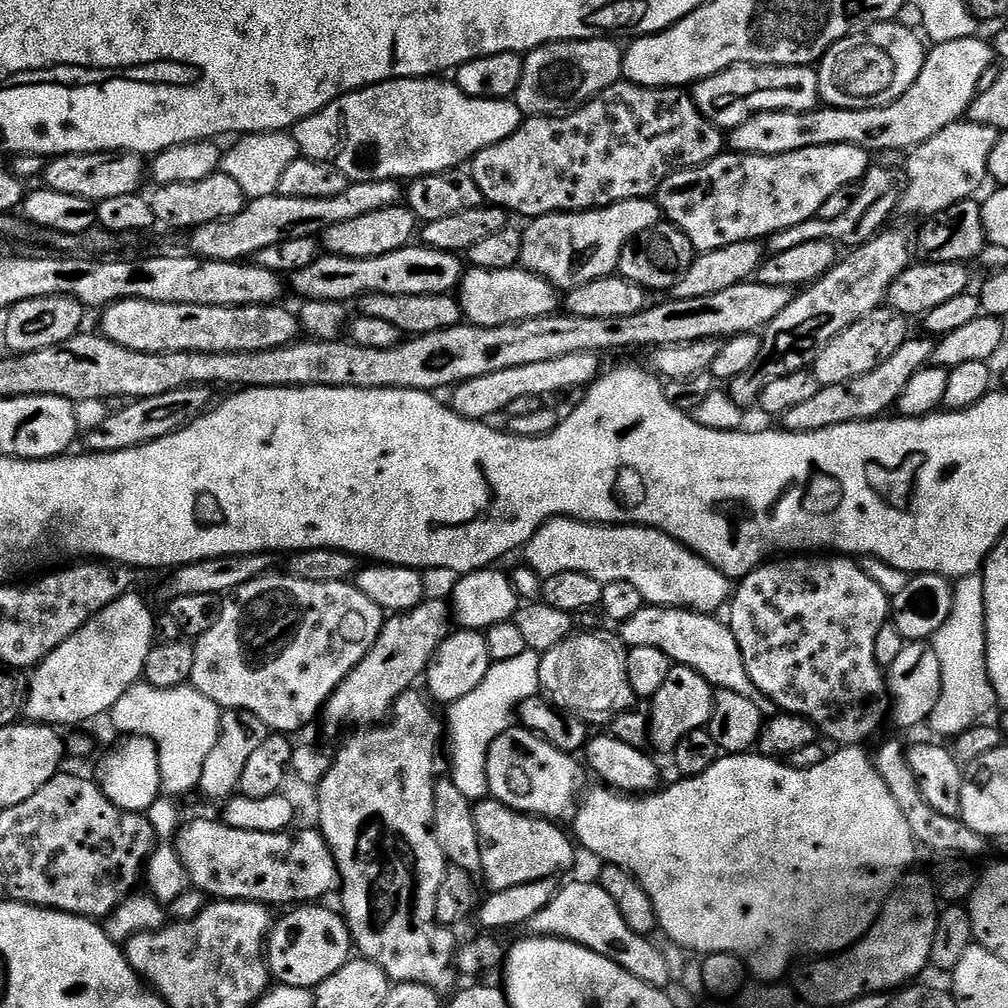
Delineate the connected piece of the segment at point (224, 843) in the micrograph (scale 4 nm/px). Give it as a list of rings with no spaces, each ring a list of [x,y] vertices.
[[[216,820],[181,823],[174,839],[191,887],[200,889],[208,898],[303,906],[323,901],[327,892],[337,891],[340,875],[330,846],[319,830],[300,832],[297,836],[292,830],[251,832]]]

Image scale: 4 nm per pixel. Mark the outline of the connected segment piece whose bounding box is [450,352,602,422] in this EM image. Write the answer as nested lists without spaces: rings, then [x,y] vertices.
[[[594,352],[566,354],[566,358],[550,358],[550,362],[534,362],[531,366],[514,366],[514,370],[498,370],[498,374],[482,374],[482,378],[470,378],[451,389],[450,407],[453,412],[467,420],[491,421],[491,416],[509,411],[518,398],[535,401],[535,396],[554,398],[559,389],[569,386],[587,388],[601,375],[601,357]]]

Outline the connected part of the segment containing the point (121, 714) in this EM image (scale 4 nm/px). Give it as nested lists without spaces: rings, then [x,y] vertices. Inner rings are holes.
[[[141,682],[118,698],[110,719],[120,734],[145,736],[156,744],[163,791],[167,795],[169,792],[172,796],[180,796],[199,785],[202,762],[206,762],[206,754],[210,754],[210,750],[214,750],[214,742],[218,742],[221,715],[221,708],[197,688],[185,686],[158,690]]]

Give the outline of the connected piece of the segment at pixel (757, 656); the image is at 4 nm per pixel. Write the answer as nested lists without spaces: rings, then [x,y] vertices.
[[[792,554],[787,558],[776,558],[771,562],[765,562],[735,585],[726,612],[732,615],[730,627],[742,650],[746,674],[752,679],[754,686],[762,690],[762,694],[766,694],[776,703],[777,709],[811,720],[817,733],[821,737],[829,736],[834,742],[833,745],[836,746],[863,745],[865,743],[863,740],[871,732],[879,730],[880,723],[886,720],[886,713],[890,708],[890,697],[885,669],[881,668],[880,663],[874,658],[874,638],[878,638],[878,630],[882,630],[882,626],[889,623],[890,597],[882,590],[882,586],[878,586],[878,582],[874,582],[874,578],[866,575],[863,567],[855,559],[843,554]]]

